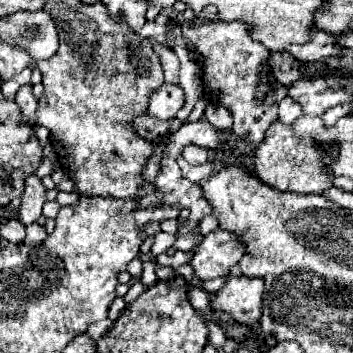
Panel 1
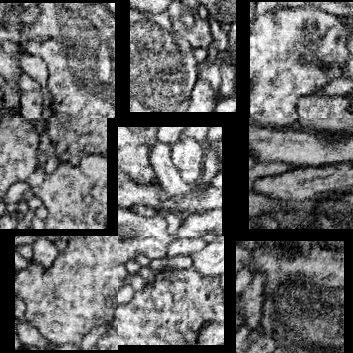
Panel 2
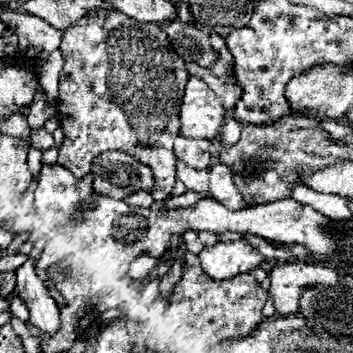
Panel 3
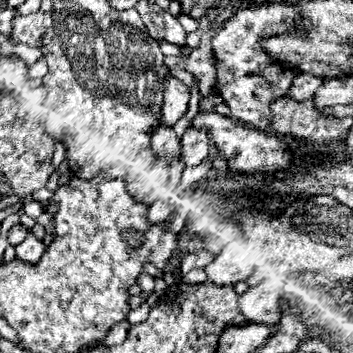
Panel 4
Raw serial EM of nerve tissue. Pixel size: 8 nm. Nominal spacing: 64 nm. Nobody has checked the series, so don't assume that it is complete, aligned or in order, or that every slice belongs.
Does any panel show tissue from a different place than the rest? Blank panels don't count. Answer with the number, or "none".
none

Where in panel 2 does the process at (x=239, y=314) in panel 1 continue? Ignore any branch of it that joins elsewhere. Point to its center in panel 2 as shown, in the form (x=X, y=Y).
(x=250, y=305)

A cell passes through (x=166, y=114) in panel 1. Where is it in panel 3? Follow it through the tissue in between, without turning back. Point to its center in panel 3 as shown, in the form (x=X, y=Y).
(x=202, y=111)

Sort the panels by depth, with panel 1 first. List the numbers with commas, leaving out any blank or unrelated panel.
1, 4, 2, 3

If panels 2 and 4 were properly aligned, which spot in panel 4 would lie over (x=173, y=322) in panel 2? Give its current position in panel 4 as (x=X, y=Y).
(x=192, y=337)

